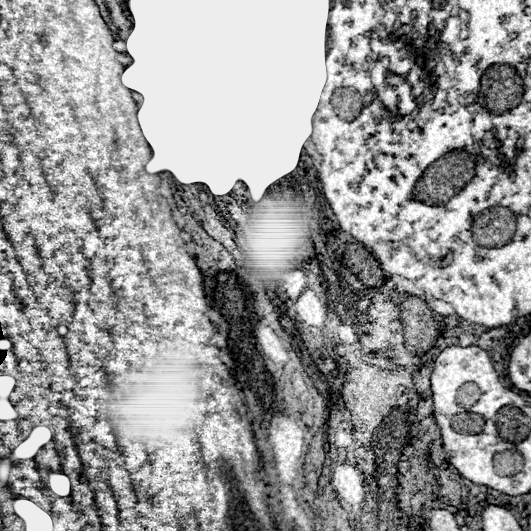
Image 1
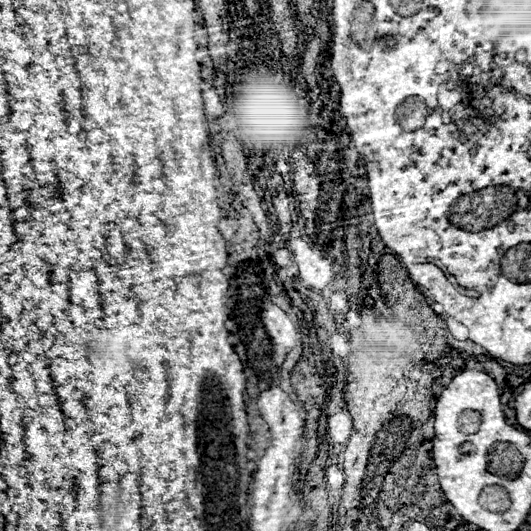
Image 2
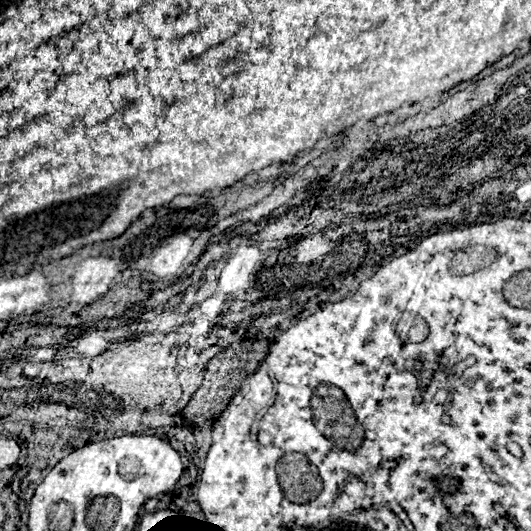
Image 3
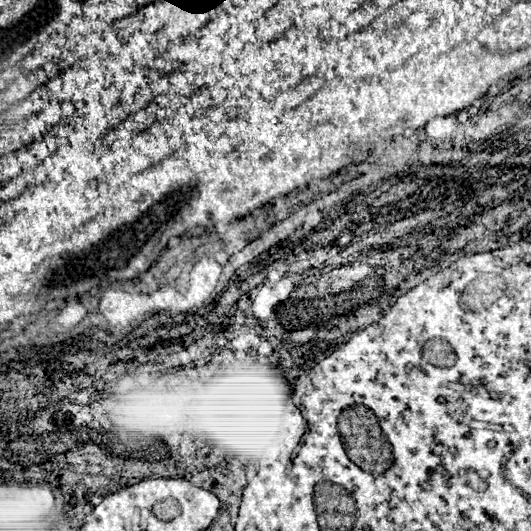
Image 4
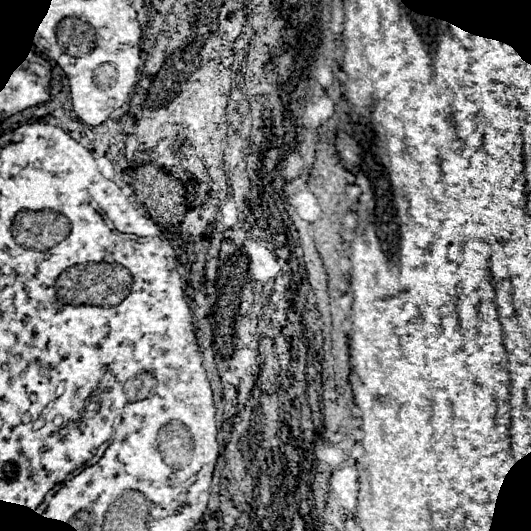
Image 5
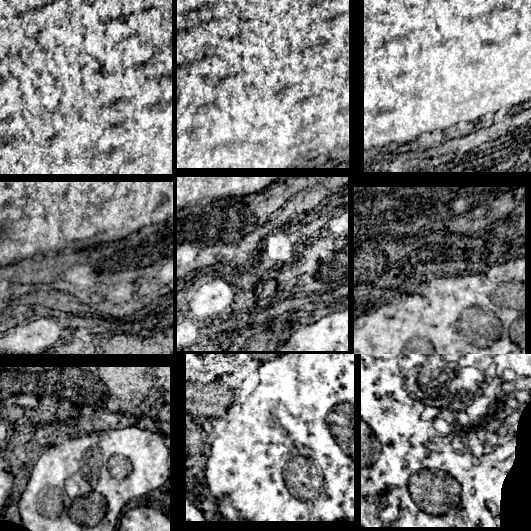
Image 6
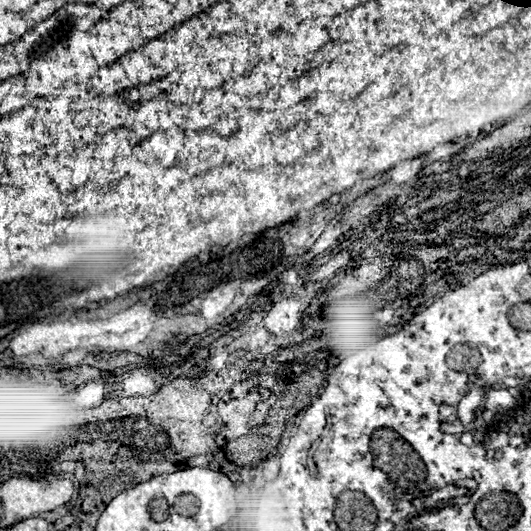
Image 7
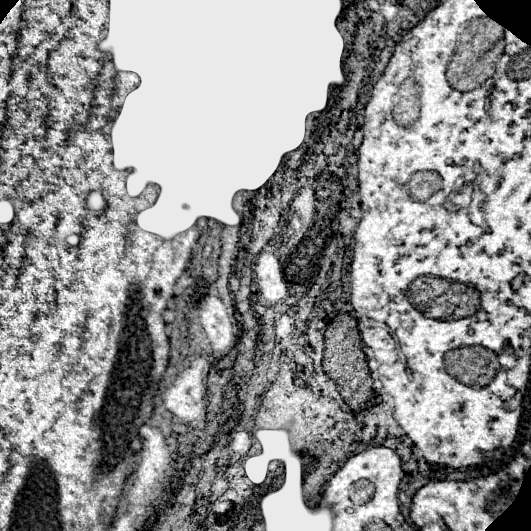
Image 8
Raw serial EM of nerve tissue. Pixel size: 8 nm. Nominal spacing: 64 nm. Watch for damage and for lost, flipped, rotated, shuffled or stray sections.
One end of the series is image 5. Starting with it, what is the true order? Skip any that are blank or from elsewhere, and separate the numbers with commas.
5, 4, 8, 3, 2, 7, 1, 6

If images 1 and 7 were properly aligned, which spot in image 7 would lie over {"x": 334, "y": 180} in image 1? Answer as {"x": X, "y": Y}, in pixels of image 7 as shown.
{"x": 387, "y": 350}

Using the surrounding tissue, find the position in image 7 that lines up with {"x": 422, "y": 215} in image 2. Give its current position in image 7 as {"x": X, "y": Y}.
{"x": 367, "y": 400}

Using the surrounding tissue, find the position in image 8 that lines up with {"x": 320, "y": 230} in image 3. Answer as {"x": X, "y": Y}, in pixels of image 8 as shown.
{"x": 292, "y": 194}

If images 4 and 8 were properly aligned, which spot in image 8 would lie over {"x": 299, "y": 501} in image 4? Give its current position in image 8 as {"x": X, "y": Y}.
{"x": 442, "y": 389}

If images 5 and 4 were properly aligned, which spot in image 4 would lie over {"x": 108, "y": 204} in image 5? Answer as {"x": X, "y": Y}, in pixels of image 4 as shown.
{"x": 282, "y": 456}

